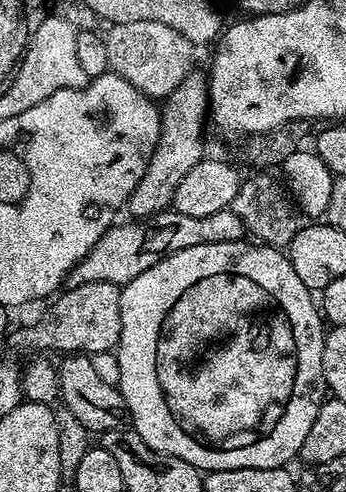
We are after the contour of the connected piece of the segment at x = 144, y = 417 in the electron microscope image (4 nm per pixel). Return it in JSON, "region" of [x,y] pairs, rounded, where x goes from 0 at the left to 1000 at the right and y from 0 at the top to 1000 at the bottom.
{"region":[[[717,488],[671,494],[575,496],[569,502],[532,504],[500,516],[483,516],[442,543],[425,545],[405,561],[355,579],[347,591],[353,618],[353,675],[347,701],[332,713],[329,730],[347,742],[341,783],[347,803],[370,823],[370,846],[379,872],[425,907],[468,919],[480,927],[514,927],[538,943],[561,943],[581,959],[607,955],[662,955],[665,951],[792,951],[829,949],[832,937],[864,925],[873,902],[925,827],[942,815],[942,787],[931,756],[931,715],[942,657],[919,628],[905,591],[861,569],[844,533],[829,514],[801,502],[731,496]]]}

